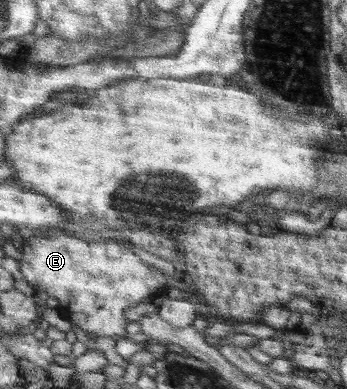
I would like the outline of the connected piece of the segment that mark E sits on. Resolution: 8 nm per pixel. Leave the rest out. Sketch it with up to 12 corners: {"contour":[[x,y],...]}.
{"contour":[[70,233],[18,257],[37,292],[96,337],[171,278],[112,238]]}

